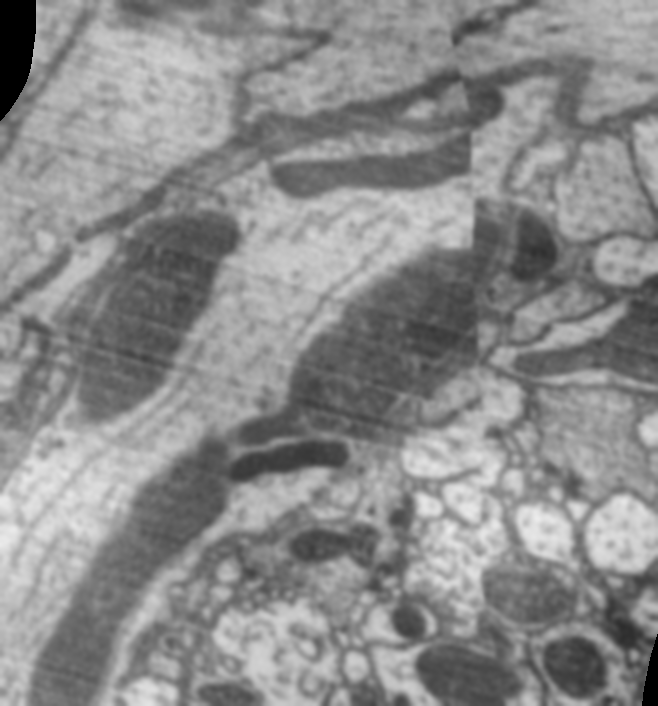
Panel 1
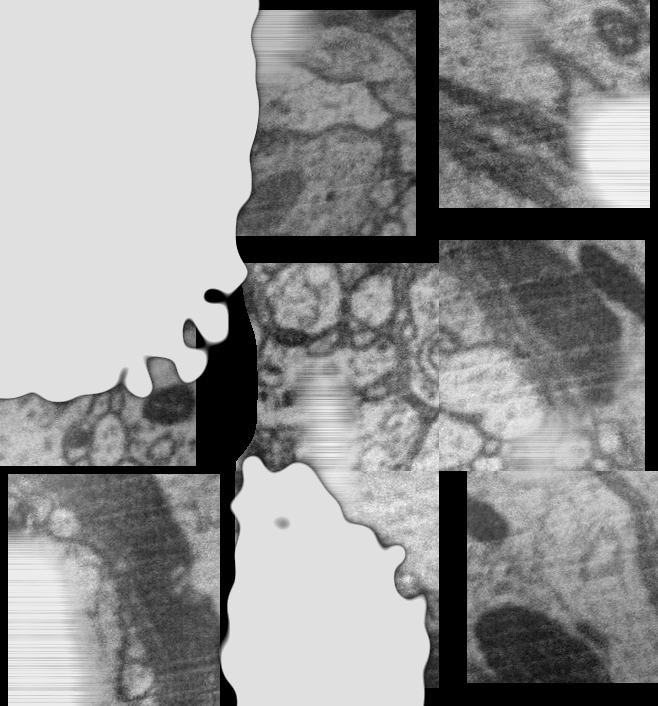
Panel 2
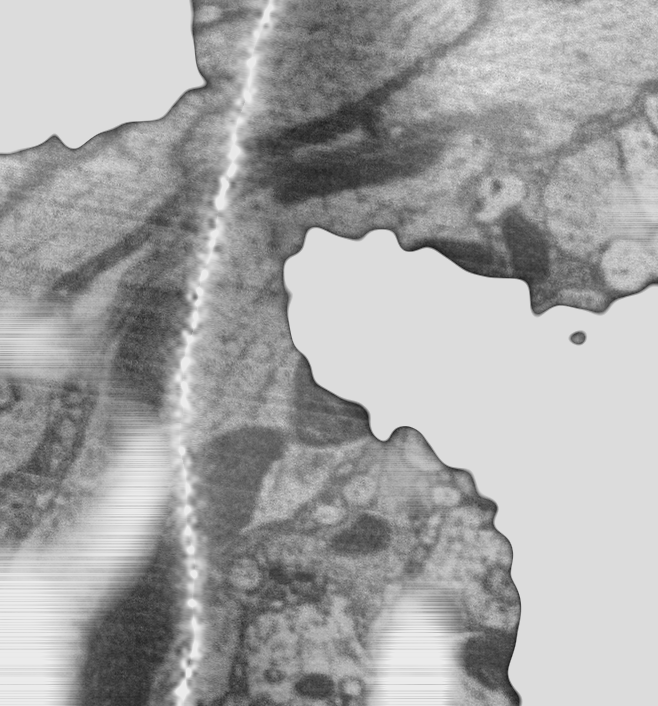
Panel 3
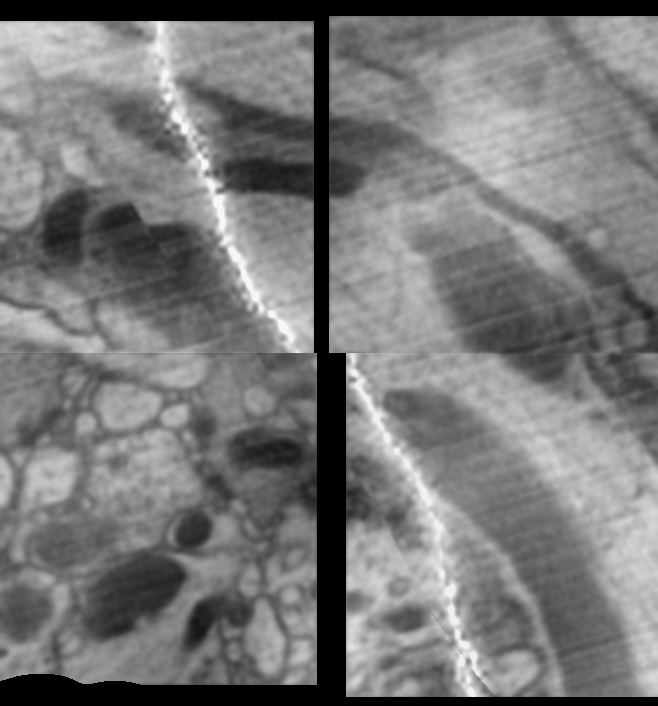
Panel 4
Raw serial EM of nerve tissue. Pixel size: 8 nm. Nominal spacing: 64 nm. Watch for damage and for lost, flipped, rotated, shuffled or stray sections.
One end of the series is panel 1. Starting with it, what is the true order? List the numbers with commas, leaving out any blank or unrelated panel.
1, 4, 3, 2

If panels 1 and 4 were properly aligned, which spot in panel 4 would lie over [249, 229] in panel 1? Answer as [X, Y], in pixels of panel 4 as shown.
[392, 227]

